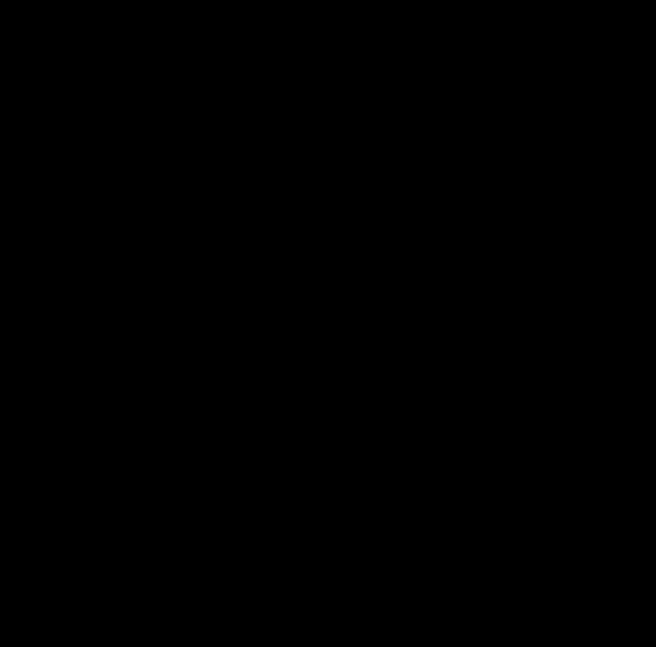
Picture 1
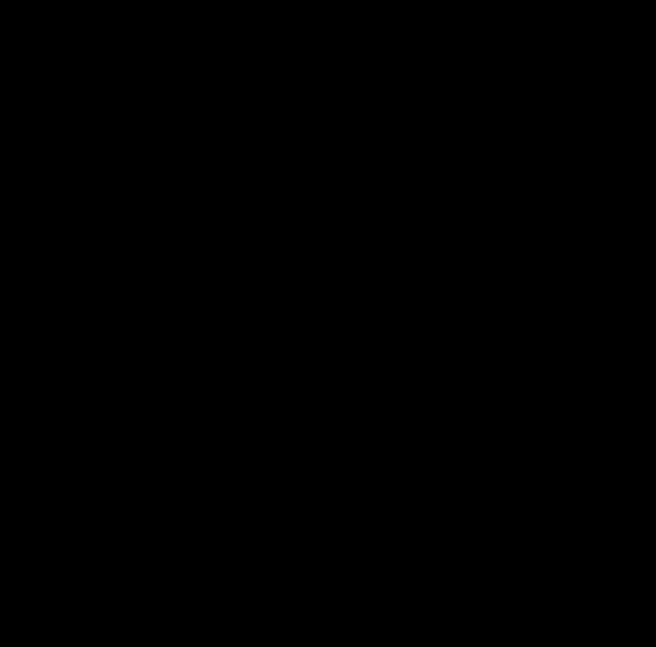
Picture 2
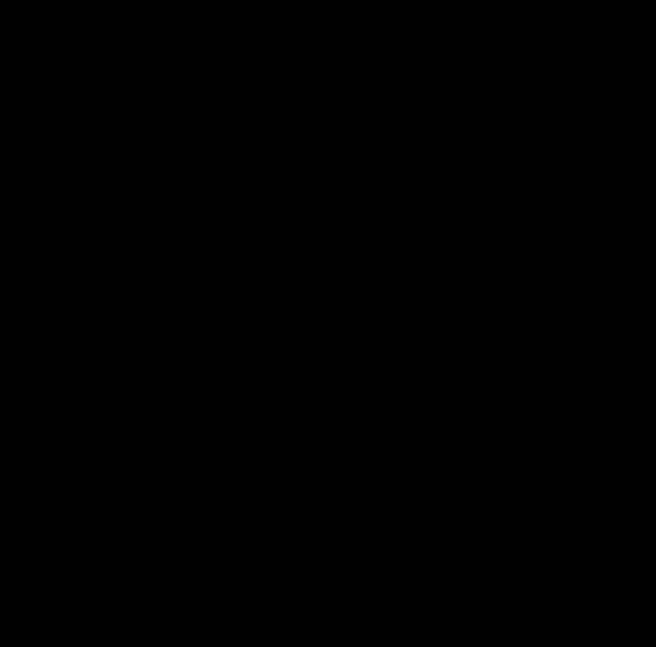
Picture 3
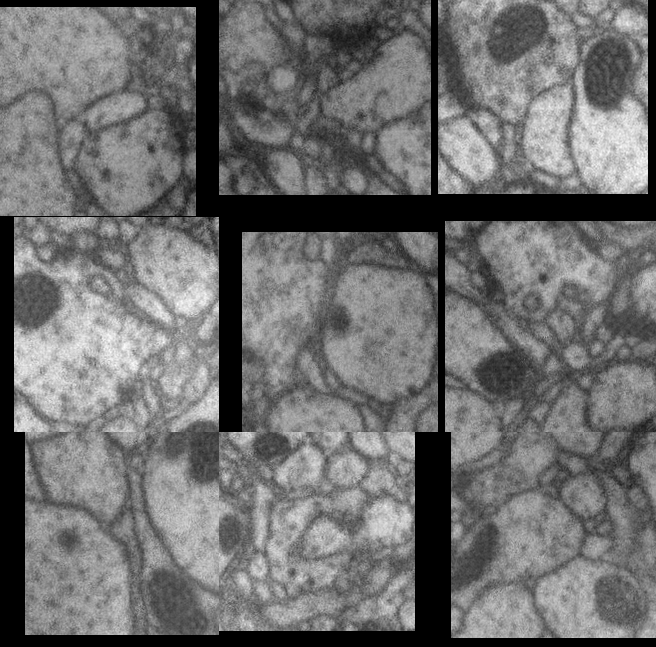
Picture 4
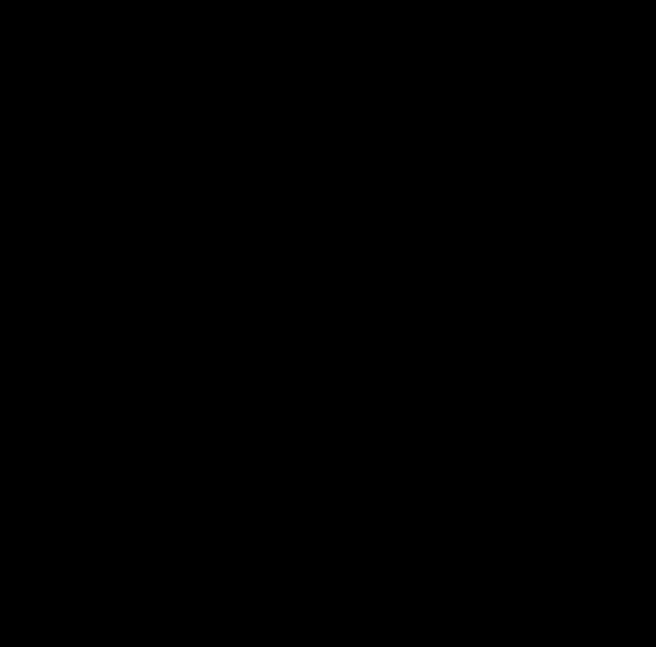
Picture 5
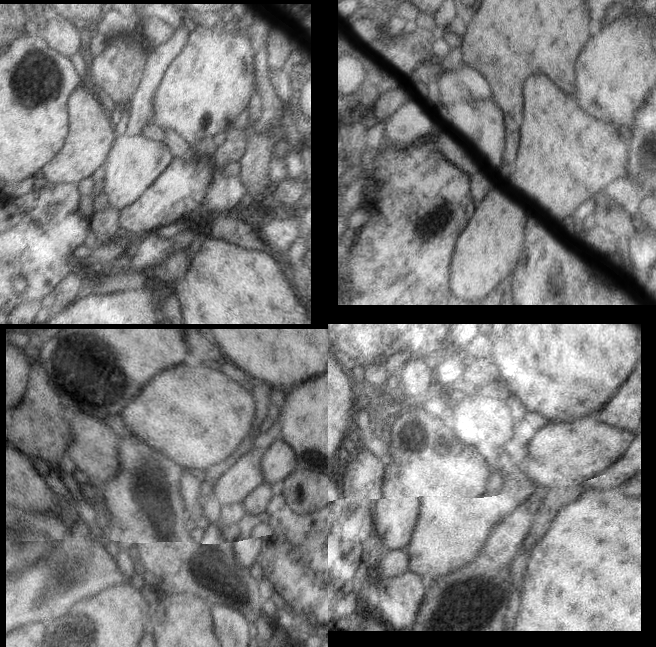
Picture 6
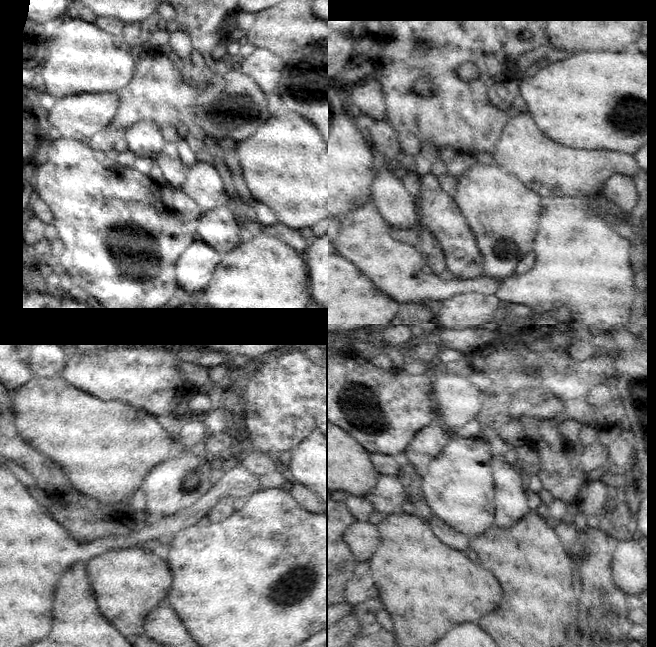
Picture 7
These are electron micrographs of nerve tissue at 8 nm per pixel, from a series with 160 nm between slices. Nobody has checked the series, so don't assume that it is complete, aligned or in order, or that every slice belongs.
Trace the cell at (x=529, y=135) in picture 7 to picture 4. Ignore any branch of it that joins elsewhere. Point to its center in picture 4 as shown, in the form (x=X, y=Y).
(x=546, y=127)

